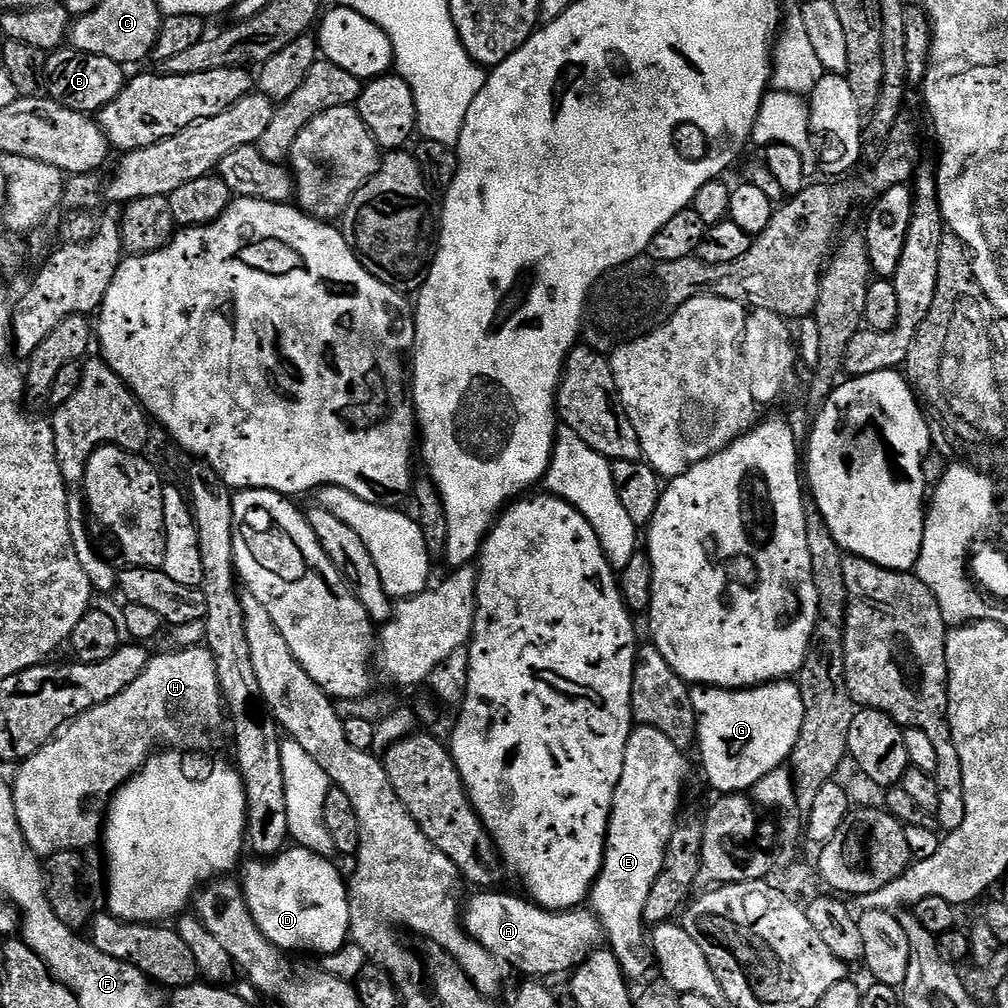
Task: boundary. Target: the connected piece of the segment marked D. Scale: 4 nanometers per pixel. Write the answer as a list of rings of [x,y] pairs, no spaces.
[[[289,847],[279,856],[271,857],[267,862],[260,858],[249,859],[249,864],[243,865],[242,887],[248,903],[250,914],[262,930],[262,934],[274,946],[278,946],[285,954],[292,952],[320,952],[327,954],[338,951],[350,940],[350,888],[340,877],[333,861],[326,856],[311,852],[308,848]]]

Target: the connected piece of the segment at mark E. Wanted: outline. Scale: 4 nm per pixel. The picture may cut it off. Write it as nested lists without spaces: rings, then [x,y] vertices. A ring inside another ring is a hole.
[[[633,727],[626,742],[622,778],[618,778],[612,799],[604,864],[590,893],[590,908],[600,919],[607,947],[616,955],[625,976],[632,982],[647,970],[648,964],[650,968],[650,952],[645,937],[644,940],[640,937],[640,928],[644,924],[646,897],[650,895],[650,886],[654,886],[654,878],[658,878],[662,870],[670,834],[681,815],[680,795],[688,776],[688,760],[684,756],[687,755],[674,746],[662,730]]]

